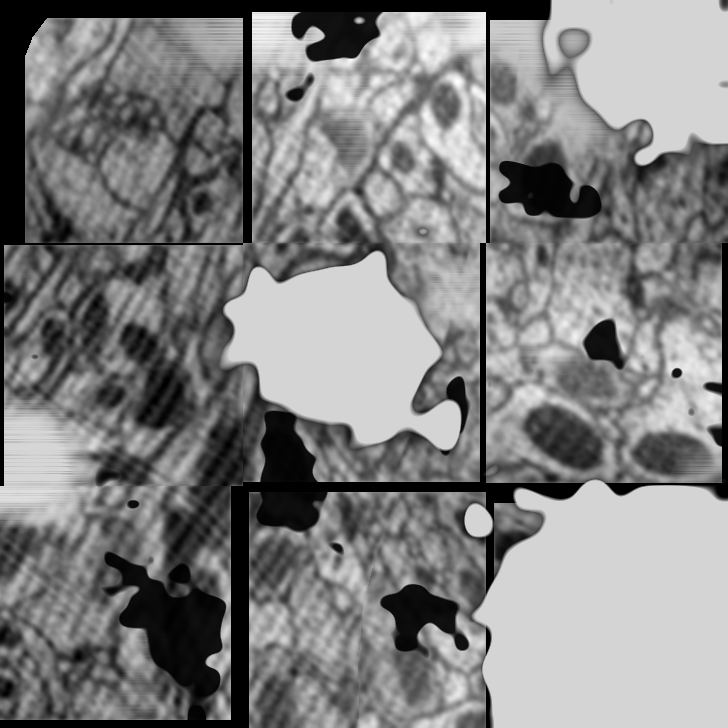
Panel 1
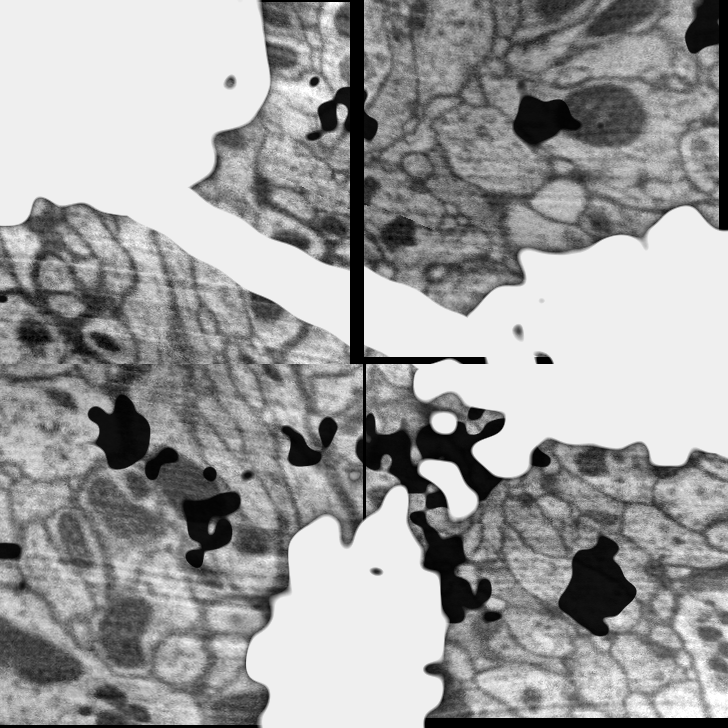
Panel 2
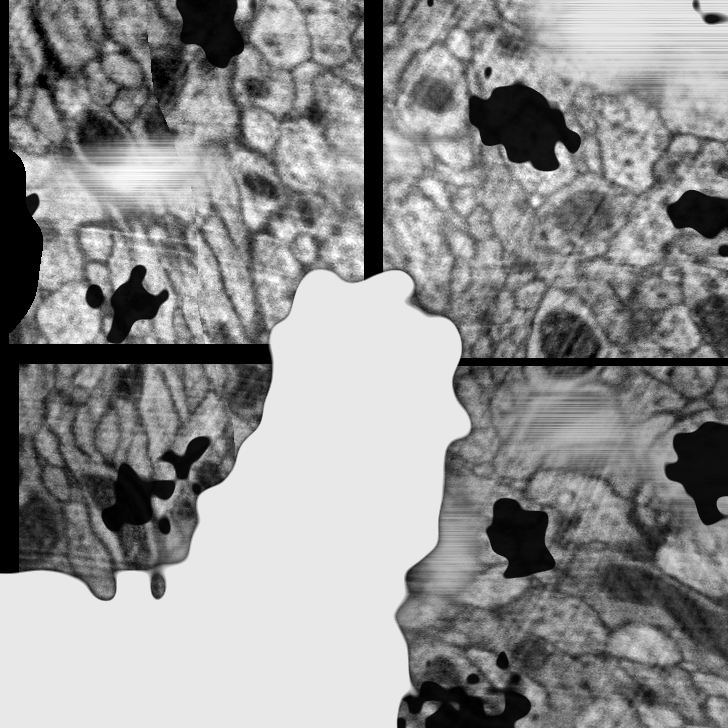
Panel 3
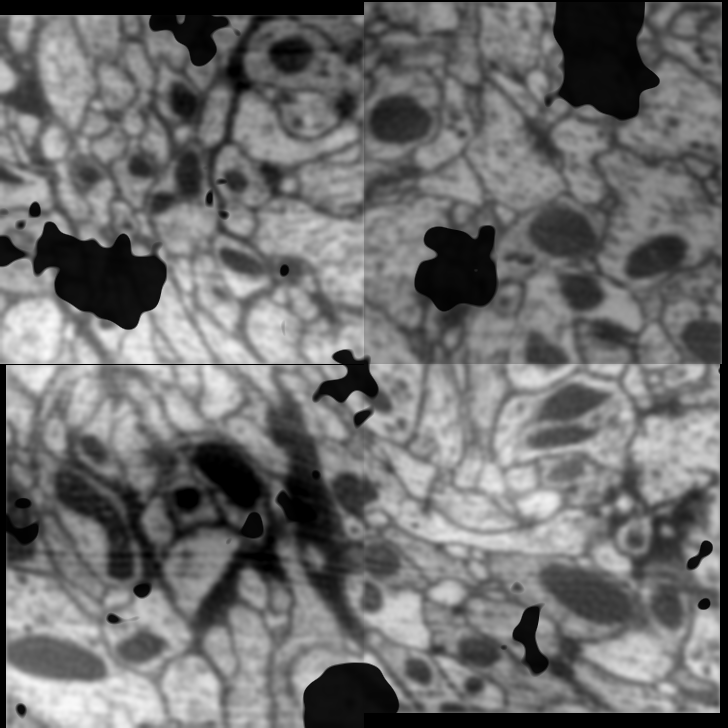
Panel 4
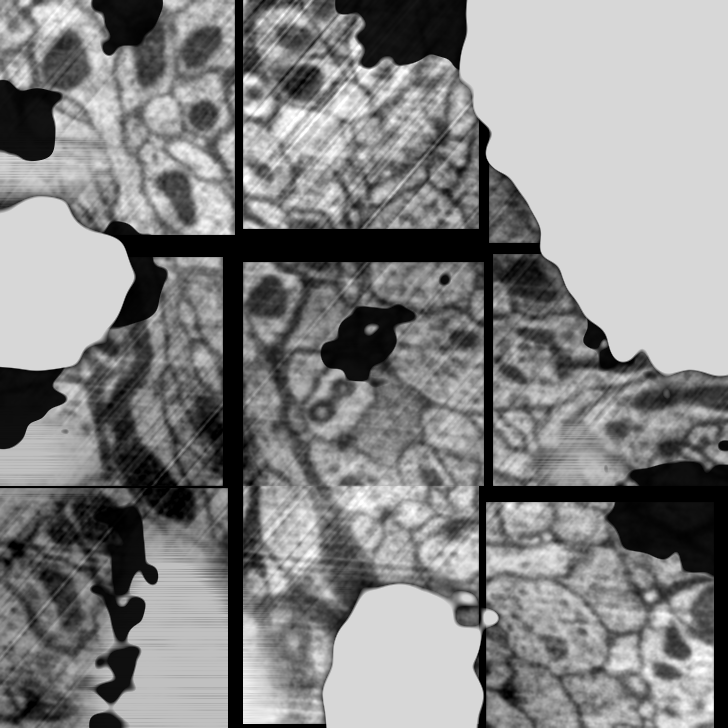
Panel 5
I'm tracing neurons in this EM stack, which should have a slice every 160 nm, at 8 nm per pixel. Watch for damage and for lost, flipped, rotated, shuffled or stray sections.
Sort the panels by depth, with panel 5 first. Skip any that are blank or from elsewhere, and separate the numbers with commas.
5, 2, 1, 4, 3

